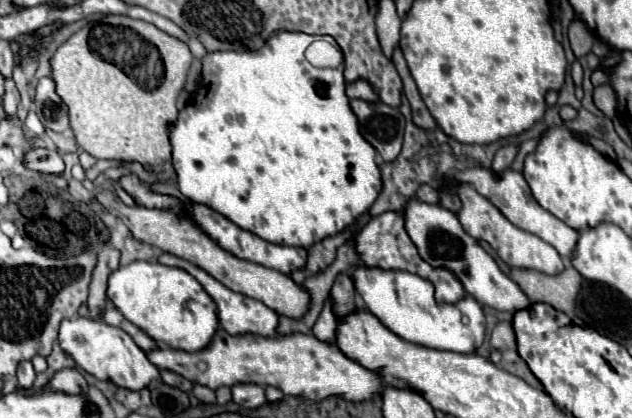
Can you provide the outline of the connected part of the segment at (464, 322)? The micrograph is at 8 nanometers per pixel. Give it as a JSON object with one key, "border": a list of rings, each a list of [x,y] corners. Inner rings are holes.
{"border":[[[357,266],[355,270],[355,288],[365,300],[367,308],[385,324],[389,330],[393,330],[397,336],[427,346],[427,348],[437,348],[437,350],[451,350],[451,352],[461,352],[461,354],[471,354],[475,352],[483,342],[485,342],[485,314],[475,298],[463,298],[457,304],[437,304],[433,302],[433,284],[425,282],[425,278],[417,278],[417,274],[409,274],[403,270],[381,270],[381,268],[365,268]]]}

